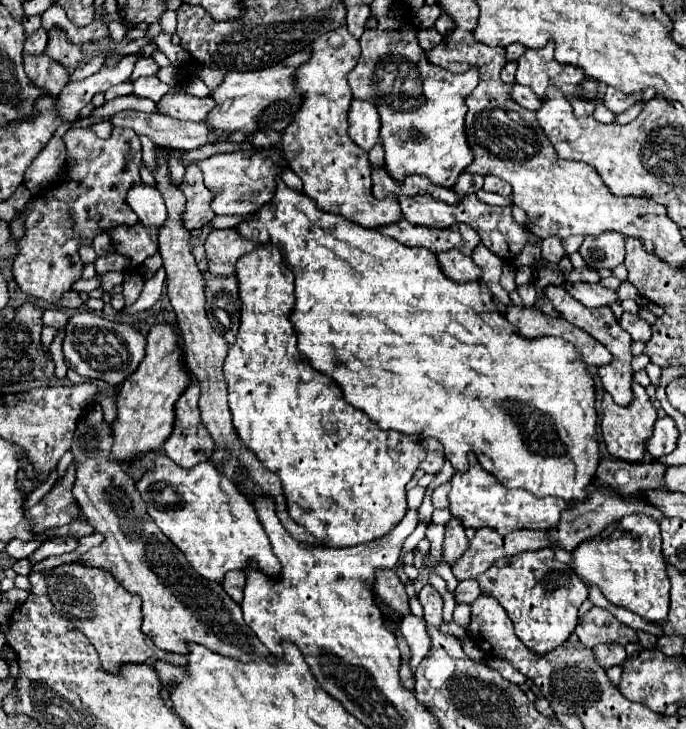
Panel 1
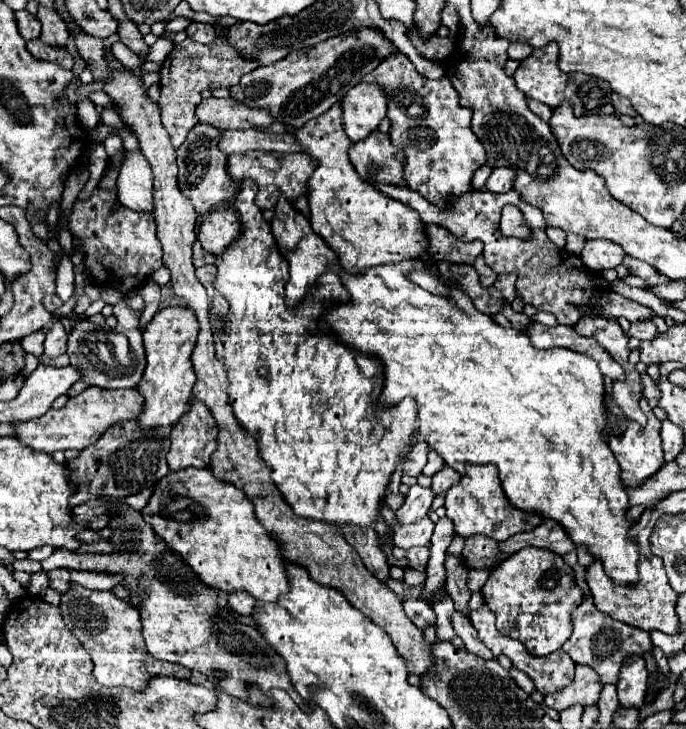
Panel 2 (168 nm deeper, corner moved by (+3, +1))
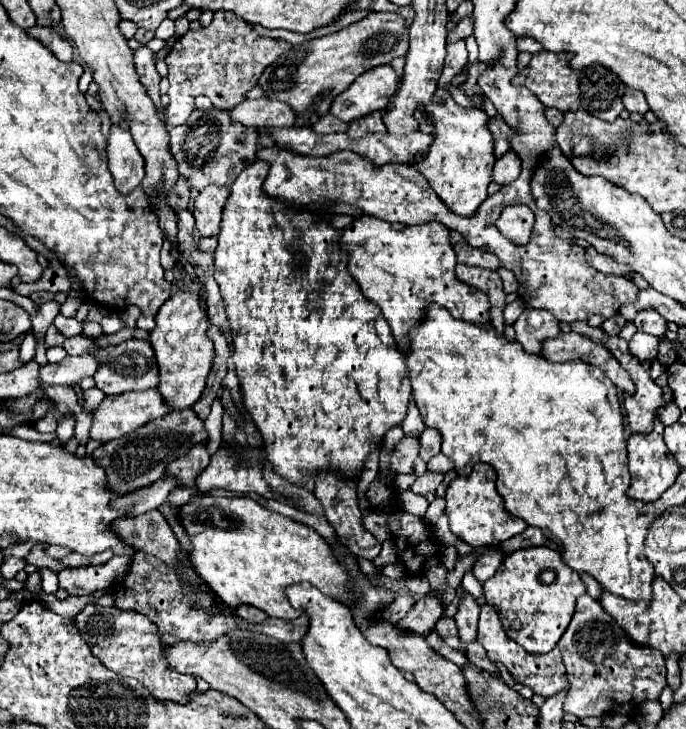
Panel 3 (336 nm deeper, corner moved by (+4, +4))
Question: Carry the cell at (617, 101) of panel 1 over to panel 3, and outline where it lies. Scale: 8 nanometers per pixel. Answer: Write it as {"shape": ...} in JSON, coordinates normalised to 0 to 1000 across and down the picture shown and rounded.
{"shape":[[[915,121],[910,134],[907,134],[907,140],[910,140],[915,154],[936,154],[936,156],[942,156],[948,151],[948,145],[945,145],[945,140],[942,140],[942,134],[939,134],[939,129],[933,123]]]}

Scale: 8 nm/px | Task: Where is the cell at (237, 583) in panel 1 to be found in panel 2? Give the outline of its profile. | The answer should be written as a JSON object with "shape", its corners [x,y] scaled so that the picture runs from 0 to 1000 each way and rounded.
{"shape":[[[345,811],[334,816],[334,833],[348,844],[363,844],[369,838],[369,830],[372,830],[372,822],[357,811]]]}

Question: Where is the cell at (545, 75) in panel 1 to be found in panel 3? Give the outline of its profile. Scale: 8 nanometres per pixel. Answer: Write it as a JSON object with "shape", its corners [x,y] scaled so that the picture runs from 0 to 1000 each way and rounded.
{"shape":[[[790,69],[778,74],[773,88],[746,107],[746,115],[767,118],[793,145],[810,148],[816,154],[840,154],[848,148],[883,167],[892,167],[898,159],[904,159],[904,154],[910,151],[907,132],[913,123],[904,107],[898,107],[892,96],[875,91],[872,85],[866,85],[860,93],[851,93],[851,96],[834,96],[831,82],[834,77],[828,71],[808,74],[808,71]]]}

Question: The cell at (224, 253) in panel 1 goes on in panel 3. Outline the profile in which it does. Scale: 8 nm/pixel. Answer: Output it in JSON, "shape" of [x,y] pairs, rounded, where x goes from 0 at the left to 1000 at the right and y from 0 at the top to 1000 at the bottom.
{"shape":[[[300,255],[289,263],[280,280],[280,294],[286,299],[286,313],[292,324],[315,324],[321,318],[324,288],[332,266],[335,261],[327,255]]]}

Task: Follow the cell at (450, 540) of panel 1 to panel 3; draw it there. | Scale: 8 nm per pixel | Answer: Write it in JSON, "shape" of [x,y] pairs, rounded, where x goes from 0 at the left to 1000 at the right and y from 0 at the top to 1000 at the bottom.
{"shape":[[[676,818],[676,823],[668,831],[668,840],[662,842],[668,872],[671,872],[671,878],[676,883],[694,878],[694,870],[697,870],[697,840],[700,840],[700,831],[691,826],[691,820],[688,818]]]}

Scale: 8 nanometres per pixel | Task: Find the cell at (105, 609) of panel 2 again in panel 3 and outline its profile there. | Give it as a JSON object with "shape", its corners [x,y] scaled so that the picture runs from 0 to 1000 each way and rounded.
{"shape":[[[128,829],[114,845],[111,859],[120,867],[122,881],[131,886],[134,897],[163,922],[175,927],[190,927],[204,933],[230,960],[257,960],[271,966],[280,952],[289,949],[286,933],[280,927],[262,925],[251,919],[245,905],[239,903],[239,883],[233,878],[233,867],[213,845],[181,840],[172,834],[149,834],[143,829]]]}

